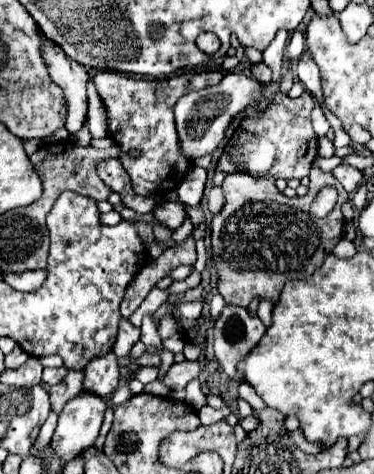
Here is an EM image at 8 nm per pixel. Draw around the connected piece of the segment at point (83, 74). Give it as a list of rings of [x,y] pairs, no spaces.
[[[44,39],[42,51],[44,51],[44,61],[50,69],[52,81],[62,87],[64,97],[68,99],[66,131],[70,135],[76,135],[86,125],[86,111],[88,111],[86,85],[90,81],[90,75],[84,65],[66,57],[56,43]]]

